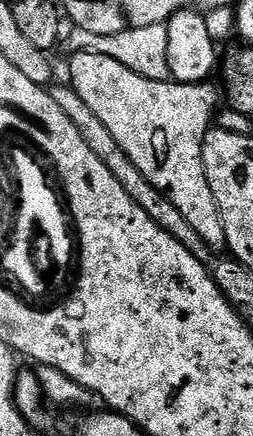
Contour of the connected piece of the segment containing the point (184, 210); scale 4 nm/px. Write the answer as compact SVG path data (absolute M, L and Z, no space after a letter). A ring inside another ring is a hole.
M74 52L71 58L73 62L69 65L68 80L79 99L83 99L83 103L87 103L87 107L91 107L91 111L99 115L103 127L107 127L107 131L115 135L115 143L119 143L119 147L131 159L131 163L139 167L147 183L151 183L151 187L155 187L167 199L171 199L175 207L179 207L183 219L187 219L187 223L195 227L203 243L207 243L210 249L224 250L226 244L223 219L219 215L215 195L211 195L211 183L207 183L203 167L203 143L219 109L217 93L212 89L212 84L179 85L172 79L152 81L101 53Z

